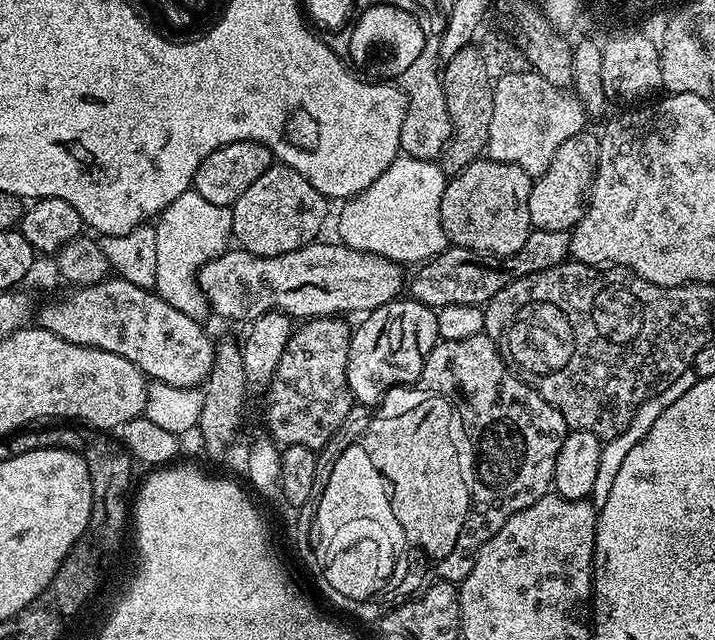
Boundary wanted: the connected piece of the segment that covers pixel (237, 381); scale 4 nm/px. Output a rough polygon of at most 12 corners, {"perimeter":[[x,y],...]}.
{"perimeter":[[221,340],[204,381],[200,432],[222,460],[248,383],[239,343]]}

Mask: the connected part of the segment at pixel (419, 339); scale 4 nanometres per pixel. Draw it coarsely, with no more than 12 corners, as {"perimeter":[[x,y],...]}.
{"perimeter":[[391,300],[355,325],[348,388],[376,406],[415,385],[440,340],[433,309]]}

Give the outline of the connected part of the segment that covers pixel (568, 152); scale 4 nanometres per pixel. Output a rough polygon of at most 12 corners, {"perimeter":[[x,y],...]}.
{"perimeter":[[600,137],[566,138],[530,190],[533,229],[571,233],[584,216]]}

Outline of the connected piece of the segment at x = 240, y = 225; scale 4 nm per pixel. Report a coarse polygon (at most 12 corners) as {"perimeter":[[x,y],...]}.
{"perimeter":[[276,162],[231,205],[255,256],[305,248],[330,204]]}

